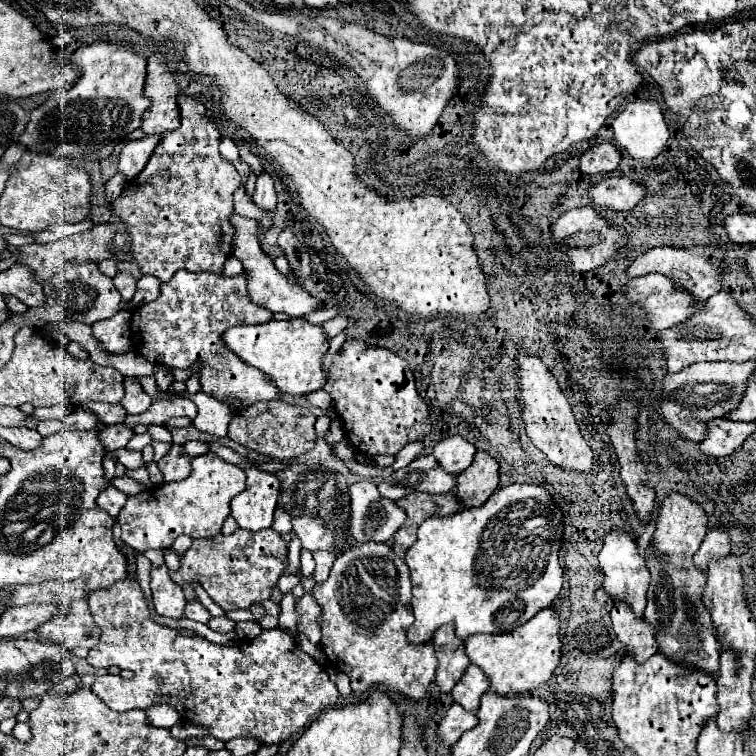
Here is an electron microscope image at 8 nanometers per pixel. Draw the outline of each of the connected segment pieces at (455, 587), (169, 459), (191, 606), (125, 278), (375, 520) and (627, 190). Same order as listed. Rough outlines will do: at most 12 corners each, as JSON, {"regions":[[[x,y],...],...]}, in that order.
{"regions":[[[542,485],[426,519],[410,643],[510,633],[562,589]],[[180,445],[156,465],[166,483],[190,475],[190,457]],[[188,601],[184,617],[208,623],[210,613],[198,601]],[[116,273],[112,281],[124,301],[136,291],[130,273]],[[376,483],[348,487],[350,545],[390,541],[404,509]],[[628,177],[592,185],[596,211],[628,211],[644,197],[644,187]]]}

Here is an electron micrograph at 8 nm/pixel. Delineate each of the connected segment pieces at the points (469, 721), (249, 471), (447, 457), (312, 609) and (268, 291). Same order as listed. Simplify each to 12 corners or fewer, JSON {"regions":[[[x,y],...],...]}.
{"regions":[[[458,703],[446,711],[436,735],[438,743],[452,747],[460,735],[476,727],[476,713]],[[252,459],[246,489],[232,499],[240,529],[272,525],[280,483]],[[458,435],[432,455],[448,473],[464,471],[476,449]],[[312,591],[296,601],[298,633],[320,643],[320,605]],[[232,215],[234,255],[248,297],[268,311],[300,317],[318,307],[274,267],[256,221]]]}

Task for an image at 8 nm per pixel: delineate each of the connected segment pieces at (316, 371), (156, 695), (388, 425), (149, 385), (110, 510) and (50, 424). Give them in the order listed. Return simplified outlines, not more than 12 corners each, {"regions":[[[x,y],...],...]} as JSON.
{"regions":[[[238,325],[222,343],[282,393],[326,383],[320,325]],[[126,577],[88,597],[112,711],[280,745],[340,693],[290,633],[210,643]],[[346,341],[324,389],[346,437],[396,455],[432,429],[408,363]],[[138,377],[142,389],[152,397],[170,397],[172,393],[158,393],[154,377]],[[106,487],[96,503],[116,519],[128,495]],[[40,421],[38,433],[48,437],[62,431],[62,421]]]}

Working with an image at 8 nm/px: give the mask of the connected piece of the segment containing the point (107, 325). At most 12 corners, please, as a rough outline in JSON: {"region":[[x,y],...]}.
{"region":[[130,311],[92,325],[92,335],[108,353],[132,349],[122,335],[130,329]]}

